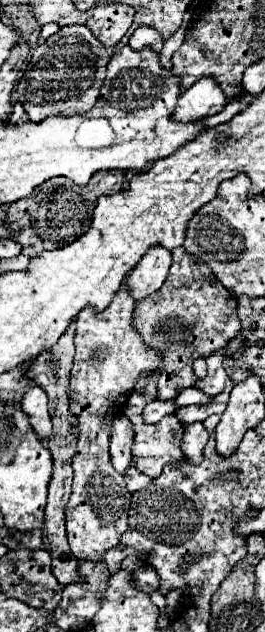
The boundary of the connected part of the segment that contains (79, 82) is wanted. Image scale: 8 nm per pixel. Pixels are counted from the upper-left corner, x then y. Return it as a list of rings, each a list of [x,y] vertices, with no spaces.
[[[134,24],[117,46],[113,47],[102,46],[86,26],[64,26],[50,40],[46,40],[42,46],[38,46],[32,54],[30,68],[24,72],[20,84],[16,86],[16,92],[20,94],[18,100],[24,106],[28,120],[30,122],[42,122],[48,116],[74,116],[74,114],[88,112],[98,100],[98,92],[100,92],[100,86],[106,78],[106,64],[108,64],[110,56],[114,54],[116,49],[119,50],[128,44],[130,32],[133,32],[135,26],[139,25]]]

